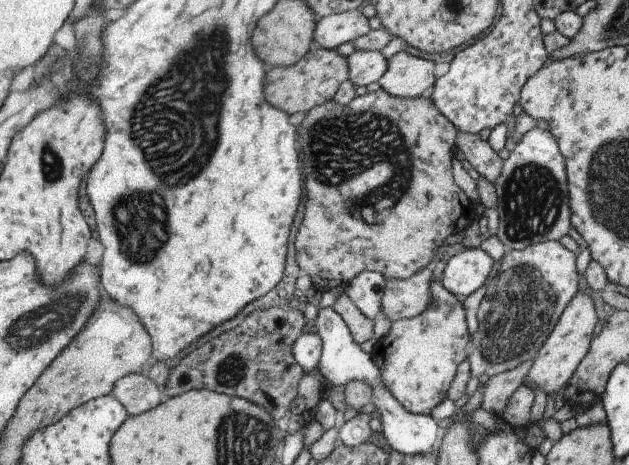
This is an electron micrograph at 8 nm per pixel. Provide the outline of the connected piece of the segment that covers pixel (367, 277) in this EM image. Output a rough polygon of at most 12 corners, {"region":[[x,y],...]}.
{"region":[[362,272],[345,289],[375,322],[383,316],[388,279]]}

